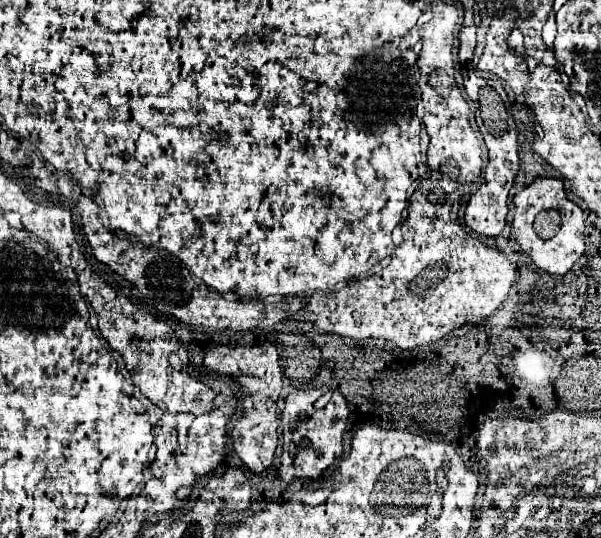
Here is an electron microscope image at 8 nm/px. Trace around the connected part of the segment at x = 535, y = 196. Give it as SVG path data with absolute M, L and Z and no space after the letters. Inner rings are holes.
M535 179L529 187L521 189L513 197L515 217L513 217L513 237L521 249L533 259L533 263L551 273L567 273L569 267L581 257L585 249L583 231L585 231L585 213L567 199L561 179Z

